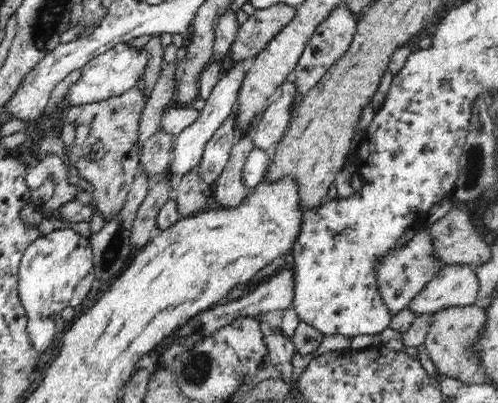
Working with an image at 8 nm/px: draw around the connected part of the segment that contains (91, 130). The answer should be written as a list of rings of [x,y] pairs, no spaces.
[[[134,86],[120,95],[98,103],[64,107],[65,121],[73,123],[75,127],[75,138],[66,164],[76,168],[95,191],[92,192],[90,206],[82,204],[76,198],[60,206],[57,213],[61,221],[89,222],[96,211],[99,211],[106,221],[119,212],[139,173],[141,150],[138,149],[137,141],[142,111],[148,99],[145,95],[144,89],[140,90]]]

